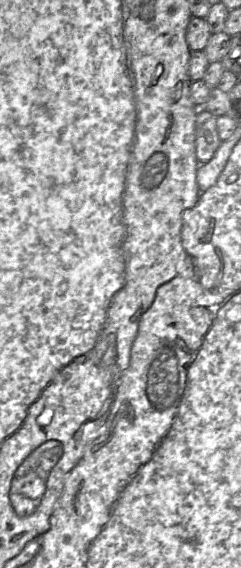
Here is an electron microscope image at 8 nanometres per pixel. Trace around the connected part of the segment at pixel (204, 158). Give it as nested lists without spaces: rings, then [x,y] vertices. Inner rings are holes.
[[[198,109],[196,117],[196,156],[201,163],[207,163],[221,144],[217,132],[217,117],[206,109]]]

